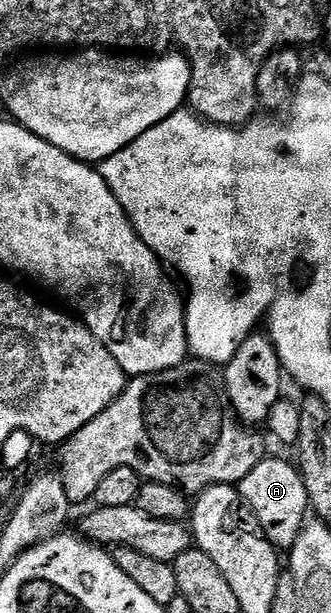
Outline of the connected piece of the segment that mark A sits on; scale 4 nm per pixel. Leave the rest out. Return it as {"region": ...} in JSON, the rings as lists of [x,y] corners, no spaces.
{"region":[[[264,456],[237,484],[239,497],[246,509],[255,517],[254,525],[264,538],[275,545],[280,552],[290,551],[292,544],[301,536],[303,527],[309,522],[309,496],[305,492],[305,480],[301,480],[299,467],[294,461],[286,462],[283,458]]]}

